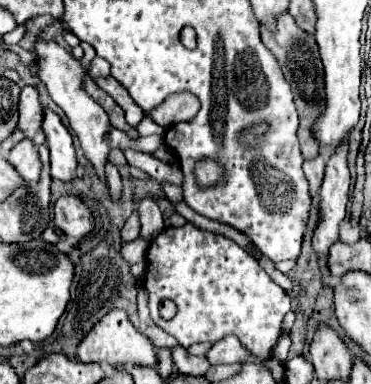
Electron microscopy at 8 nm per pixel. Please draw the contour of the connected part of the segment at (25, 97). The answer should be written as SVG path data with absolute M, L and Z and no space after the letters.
M23 87L19 95L19 123L17 127L25 133L27 139L33 141L35 147L45 143L45 133L41 129L41 109L43 105L37 99L35 87Z

